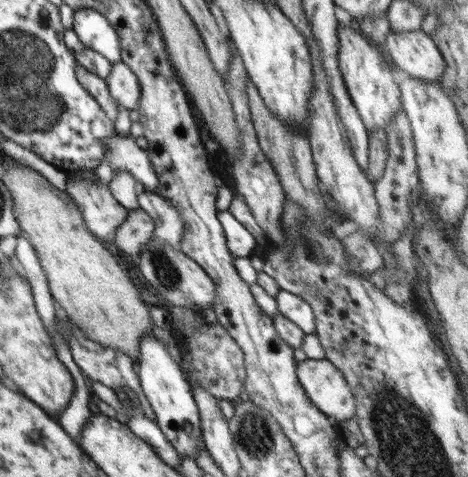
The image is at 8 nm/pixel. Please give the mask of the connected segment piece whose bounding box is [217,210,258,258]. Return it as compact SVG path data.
M228 210L218 211L217 217L223 226L227 245L235 258L250 258L258 248L256 239L246 227L238 222Z

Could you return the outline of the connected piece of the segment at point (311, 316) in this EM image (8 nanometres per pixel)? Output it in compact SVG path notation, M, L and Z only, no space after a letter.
M280 290L275 297L280 314L294 322L305 334L315 332L316 318L312 307L302 297Z

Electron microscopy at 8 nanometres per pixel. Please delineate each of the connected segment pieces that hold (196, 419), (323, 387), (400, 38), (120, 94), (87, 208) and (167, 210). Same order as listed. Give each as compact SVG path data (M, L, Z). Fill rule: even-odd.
M153 331L143 336L140 341L141 355L138 358L140 366L141 386L144 396L148 399L160 430L164 433L166 440L176 449L179 456L190 456L195 459L198 450L202 448L200 438L203 436L201 429L201 418L191 384L184 378L181 367L172 360L166 347L153 336Z
M328 359L298 362L297 377L312 404L334 423L355 416L356 398L345 376Z
M389 29L383 49L386 56L391 58L393 63L396 64L396 68L410 74L411 79L420 78L426 82L441 82L446 63L433 38L424 33L423 30L398 32L397 30Z
M124 62L113 64L110 74L105 78L109 93L121 106L130 111L137 109L140 100L140 83L137 76Z
M92 177L68 179L65 192L80 209L86 228L103 241L110 241L117 226L127 217L128 209L114 198L109 185Z
M166 196L158 198L158 202L140 202L144 209L155 222L154 237L161 240L161 243L168 243L177 251L180 248L185 224L175 204Z

